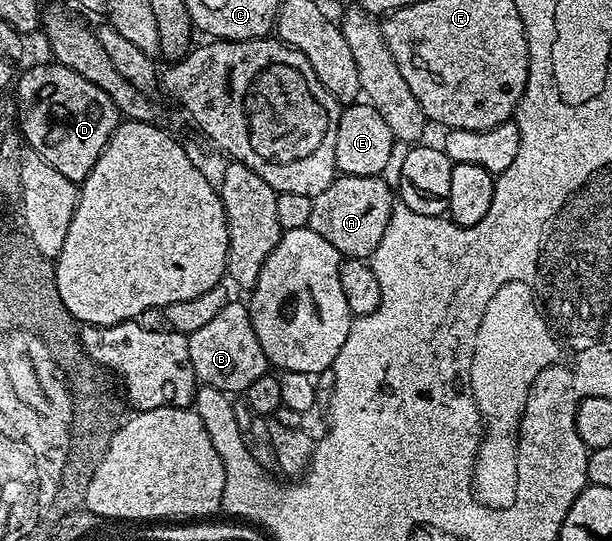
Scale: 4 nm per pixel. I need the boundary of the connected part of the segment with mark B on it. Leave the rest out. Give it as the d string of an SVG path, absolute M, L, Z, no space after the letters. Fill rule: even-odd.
M231 302L228 306L224 306L224 310L220 310L220 314L216 314L216 318L212 318L201 330L193 332L188 338L188 354L192 358L192 370L198 375L199 381L205 387L215 388L227 394L245 393L246 388L252 386L252 382L256 382L256 378L265 376L268 372L266 355L256 338L256 330L252 330L250 309L245 303Z

